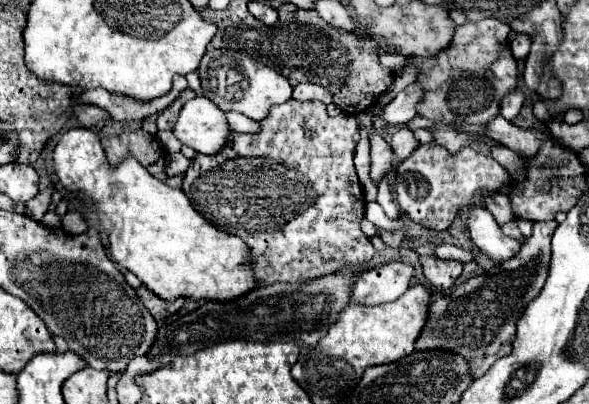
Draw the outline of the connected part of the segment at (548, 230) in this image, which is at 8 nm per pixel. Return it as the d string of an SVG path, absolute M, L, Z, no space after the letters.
M557 221L535 223L533 235L525 239L521 251L513 259L501 263L497 269L467 279L457 285L451 295L435 299L429 305L427 323L415 341L415 351L443 349L459 353L469 361L469 375L475 379L481 377L497 359L509 355L519 317L545 285L551 261L551 235L555 227Z

